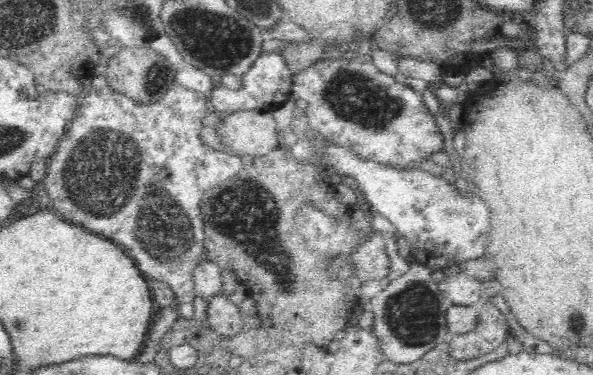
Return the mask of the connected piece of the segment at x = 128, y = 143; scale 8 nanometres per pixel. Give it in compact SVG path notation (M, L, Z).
M175 83L167 91L167 94L163 93L163 97L157 101L145 102L144 104L135 102L132 97L116 91L113 87L106 86L97 90L87 87L85 93L80 97L76 117L70 123L64 137L60 139L61 147L57 147L57 155L53 155L53 159L49 159L49 179L43 179L47 183L45 188L47 188L47 193L51 199L51 207L57 211L57 215L61 215L67 223L77 223L77 225L91 229L93 233L103 235L103 237L111 239L113 243L121 245L123 251L129 251L129 256L135 260L137 268L146 277L154 279L154 281L167 282L181 303L193 302L193 299L197 297L195 276L193 275L195 275L195 269L199 267L201 261L209 260L208 255L205 255L205 239L207 236L205 236L205 225L203 225L203 217L201 217L201 197L209 189L215 189L221 183L225 183L227 179L235 177L244 165L242 156L239 154L229 155L225 151L215 151L203 143L201 129L203 129L203 118L208 115L209 100L209 94L189 90L179 83Z

